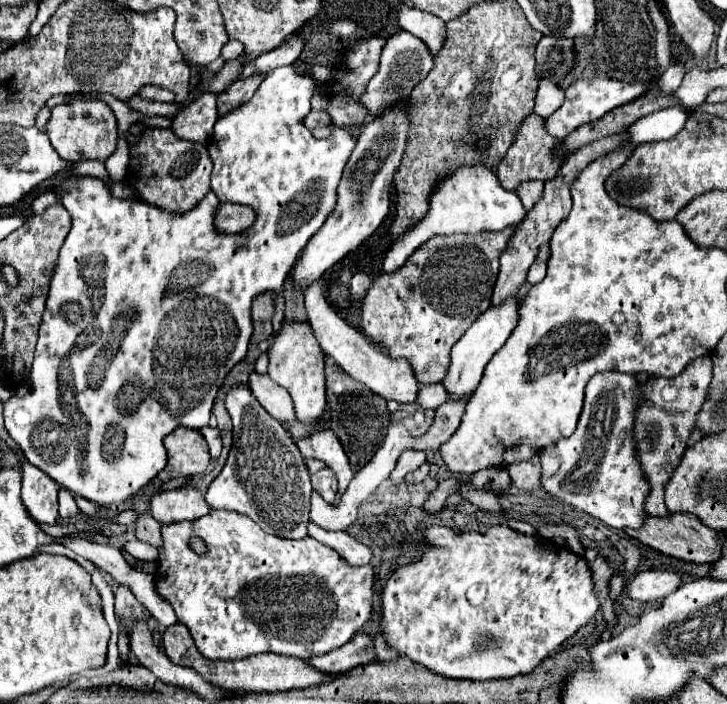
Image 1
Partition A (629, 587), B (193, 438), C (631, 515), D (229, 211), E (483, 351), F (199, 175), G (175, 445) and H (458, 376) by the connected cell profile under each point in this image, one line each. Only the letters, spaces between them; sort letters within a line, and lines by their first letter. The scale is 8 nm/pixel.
A
B G
C
D
E H
F

